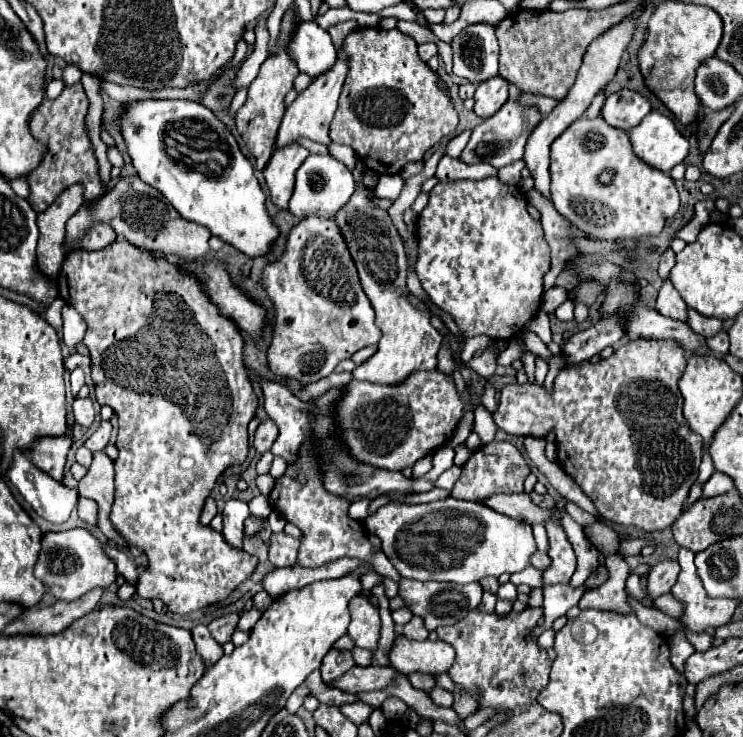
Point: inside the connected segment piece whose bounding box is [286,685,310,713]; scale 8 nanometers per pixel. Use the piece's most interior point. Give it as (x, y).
(294, 703)

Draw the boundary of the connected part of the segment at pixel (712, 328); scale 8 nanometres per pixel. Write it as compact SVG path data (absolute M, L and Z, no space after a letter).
M688 309L688 325L690 325L696 333L700 333L700 335L704 335L704 337L714 337L714 335L724 327L724 321L714 319L714 317L704 317L704 315L700 315L698 311Z

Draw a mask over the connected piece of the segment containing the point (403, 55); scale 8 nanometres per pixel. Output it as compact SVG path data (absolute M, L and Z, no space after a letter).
M358 27L346 37L342 51L346 51L348 57L348 75L334 123L330 125L330 137L334 143L350 145L370 171L378 175L394 175L408 161L420 161L430 147L456 131L458 113L454 109L450 91L438 85L440 75L420 59L418 43L412 37L398 29L386 31L380 27Z

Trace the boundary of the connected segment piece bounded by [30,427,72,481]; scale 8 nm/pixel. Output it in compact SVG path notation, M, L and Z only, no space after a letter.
M68 427L66 435L38 437L30 447L30 457L34 459L34 463L38 463L38 467L42 467L44 471L50 471L54 479L62 481L62 469L64 469L70 445L72 445L72 429Z

